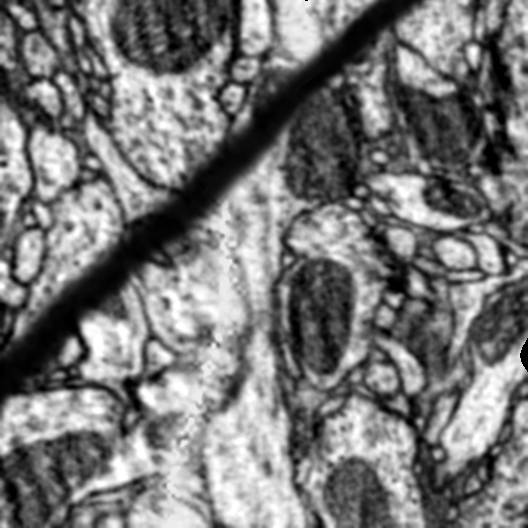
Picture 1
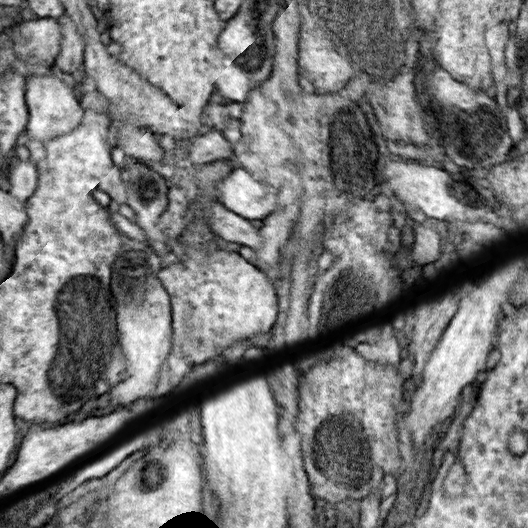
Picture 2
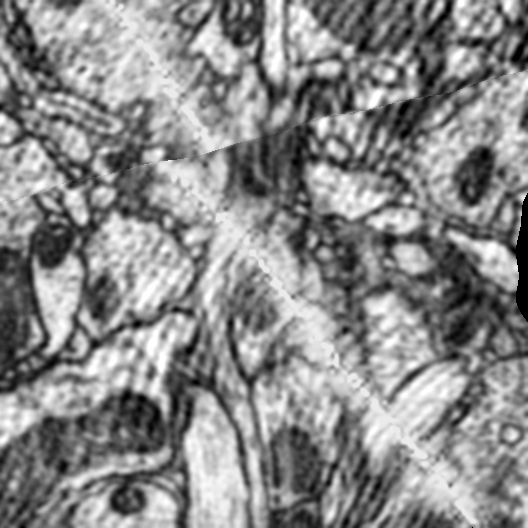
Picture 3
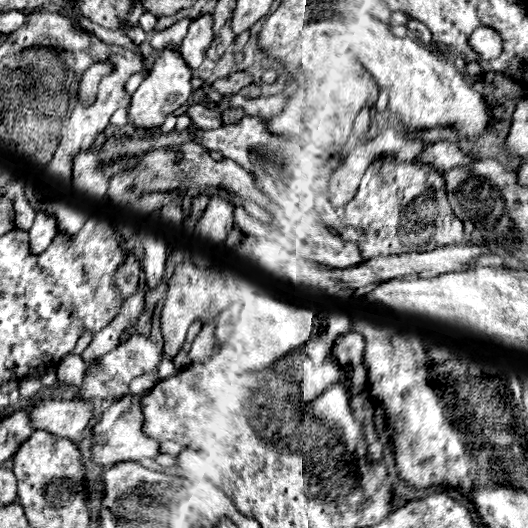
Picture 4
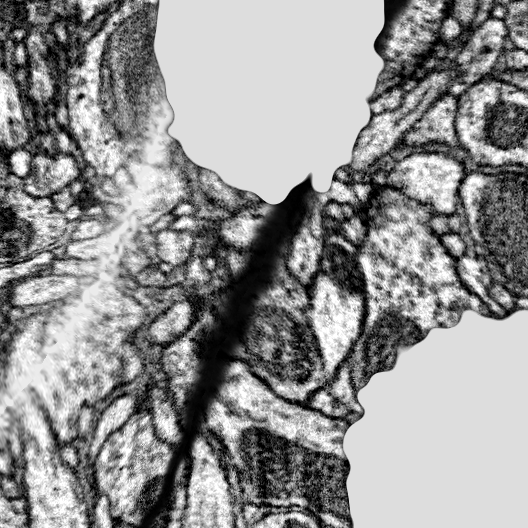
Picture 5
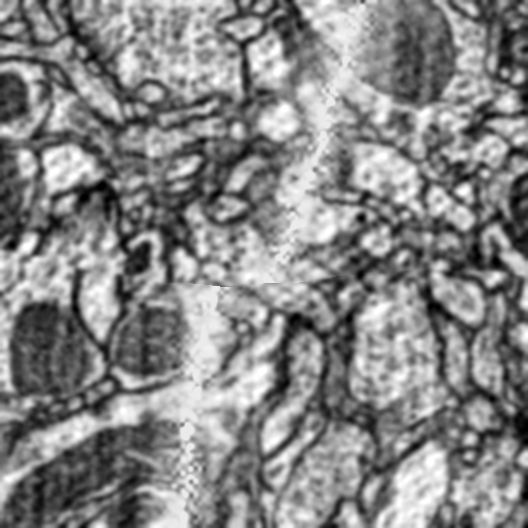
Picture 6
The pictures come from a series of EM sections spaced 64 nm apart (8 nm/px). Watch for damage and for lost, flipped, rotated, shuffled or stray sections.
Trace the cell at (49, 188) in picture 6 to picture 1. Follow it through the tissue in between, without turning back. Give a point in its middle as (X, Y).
(54, 157)

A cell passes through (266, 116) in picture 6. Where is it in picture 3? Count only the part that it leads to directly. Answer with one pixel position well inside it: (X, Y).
(245, 103)

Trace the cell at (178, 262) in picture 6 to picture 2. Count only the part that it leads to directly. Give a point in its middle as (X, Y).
(145, 191)

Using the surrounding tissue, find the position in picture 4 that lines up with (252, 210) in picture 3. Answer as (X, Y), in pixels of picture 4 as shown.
(184, 157)

